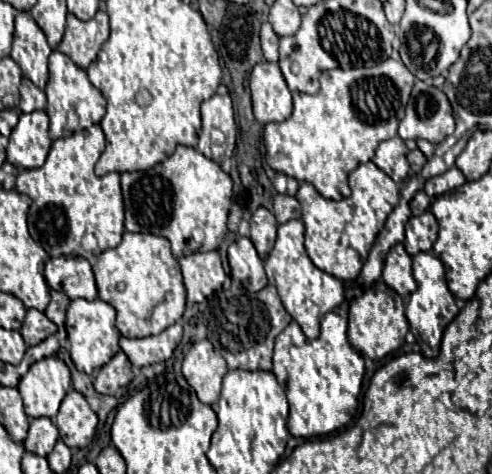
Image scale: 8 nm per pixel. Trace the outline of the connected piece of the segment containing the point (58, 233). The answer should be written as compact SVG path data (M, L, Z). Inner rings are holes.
M94 124L88 130L80 130L78 134L72 134L68 138L54 140L44 166L32 168L32 170L20 170L18 180L16 180L16 190L20 194L26 194L32 198L32 206L28 210L30 236L48 252L48 256L72 254L72 256L90 258L90 256L96 256L98 252L114 248L114 246L118 246L118 242L122 242L124 202L122 202L122 190L120 190L120 174L106 174L102 178L94 174L94 164L98 162L104 146L106 146L104 132L98 124ZM86 234L92 234L96 238L98 246L94 250L88 250L86 246L82 246L82 240Z

